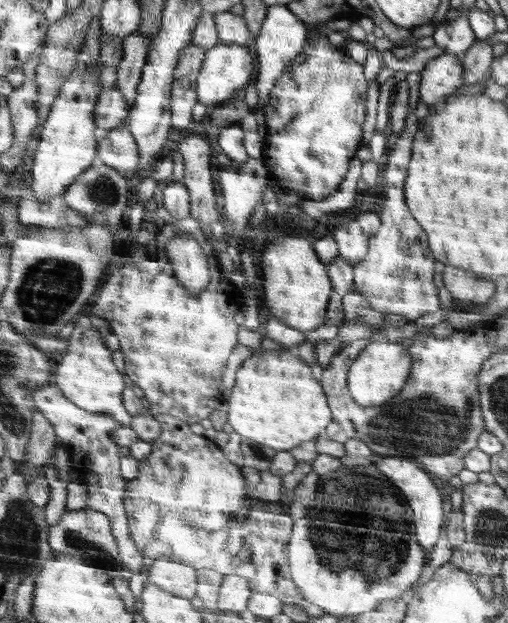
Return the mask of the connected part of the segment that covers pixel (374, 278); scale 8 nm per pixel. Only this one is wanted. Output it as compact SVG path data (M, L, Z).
M415 113L407 115L405 127L399 133L396 141L392 142L382 160L383 169L381 182L384 184L383 205L379 215L380 227L369 238L369 250L365 260L353 266L353 282L355 290L368 300L370 308L380 314L400 314L414 322L429 321L436 317L438 304L438 290L432 282L434 274L434 257L429 248L429 238L419 222L410 214L404 200L404 180L408 175L408 162L412 158L413 144L420 133L419 118Z

